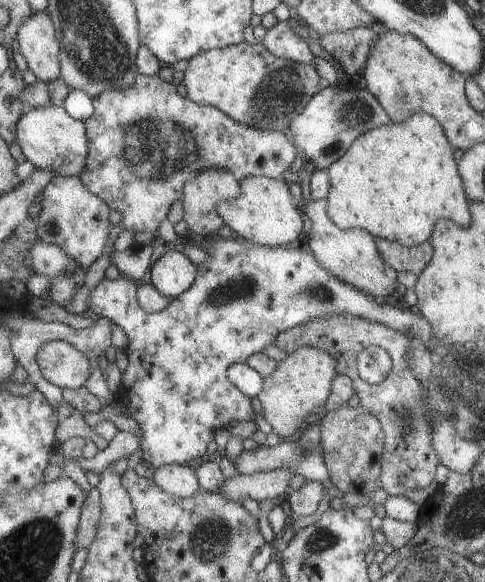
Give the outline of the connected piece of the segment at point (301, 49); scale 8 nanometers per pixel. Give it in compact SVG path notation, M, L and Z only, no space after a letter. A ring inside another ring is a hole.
M288 20L277 21L261 41L262 45L273 55L287 59L300 65L311 65L313 55L307 47L307 43L297 35L289 26Z

